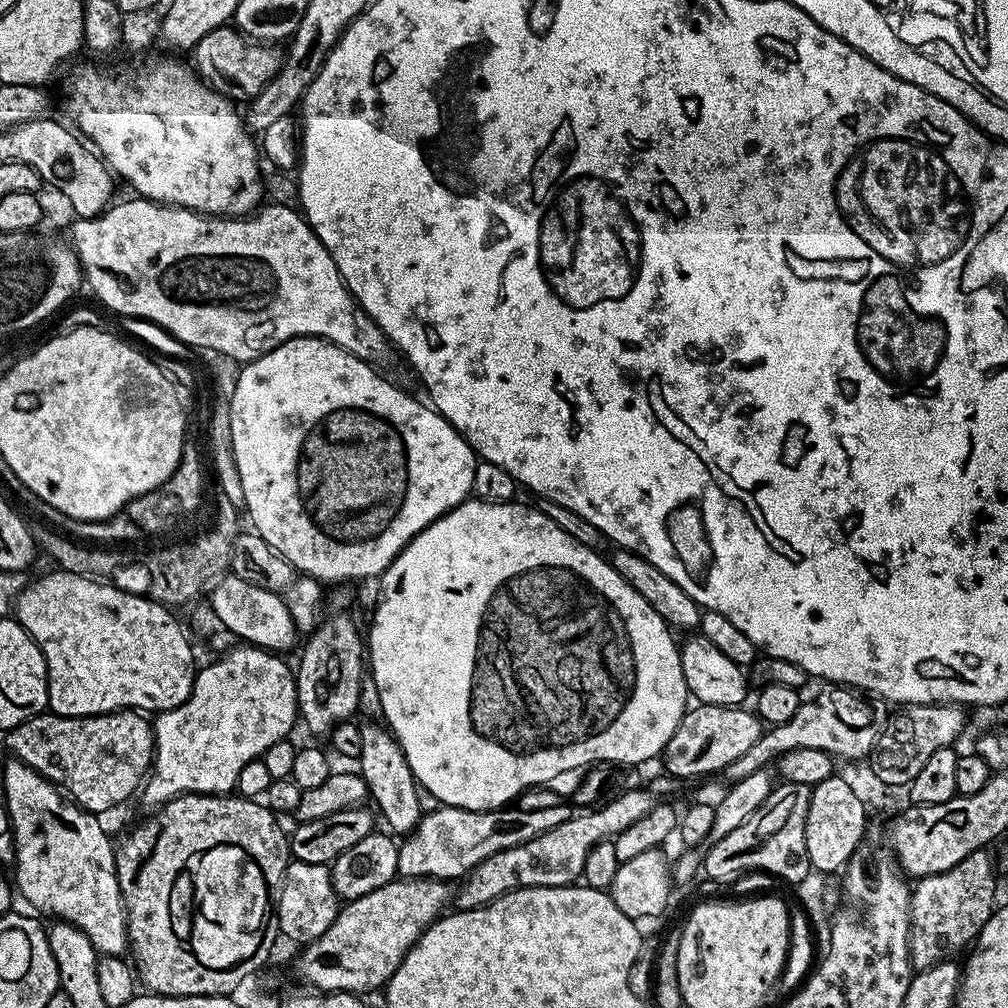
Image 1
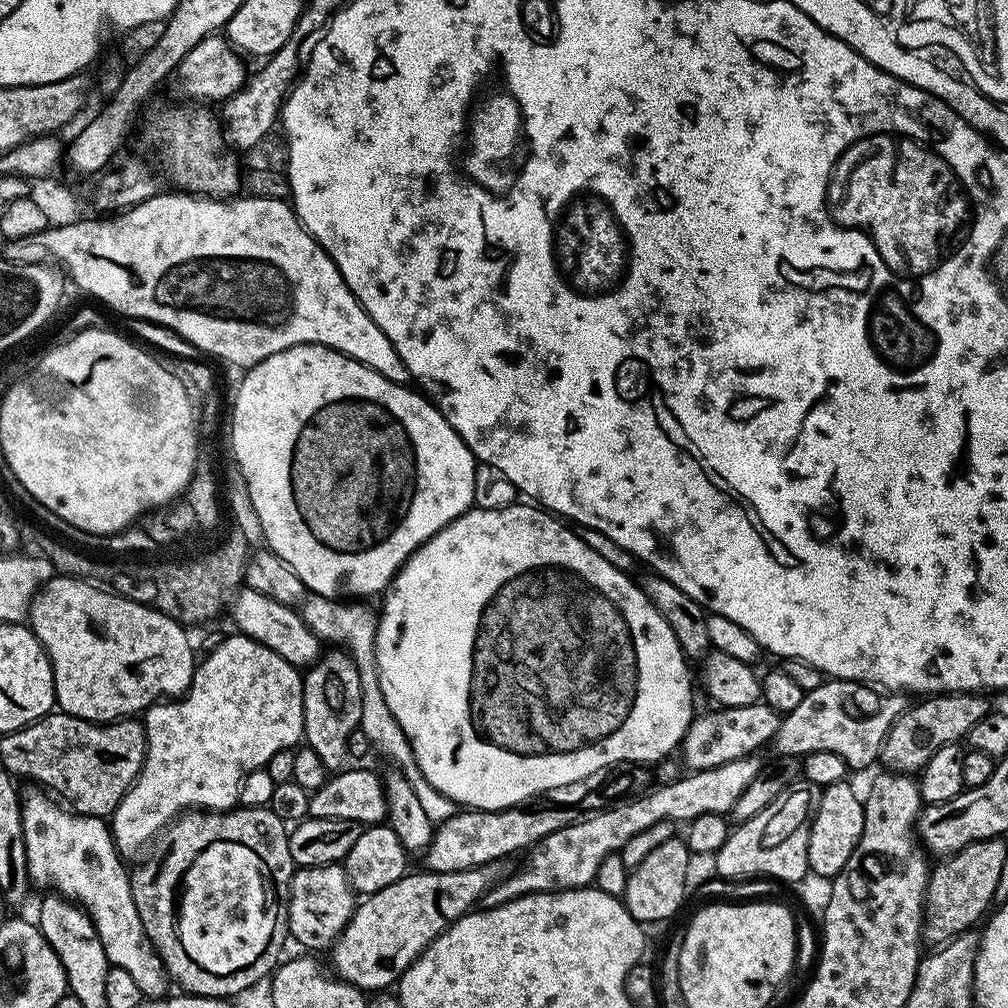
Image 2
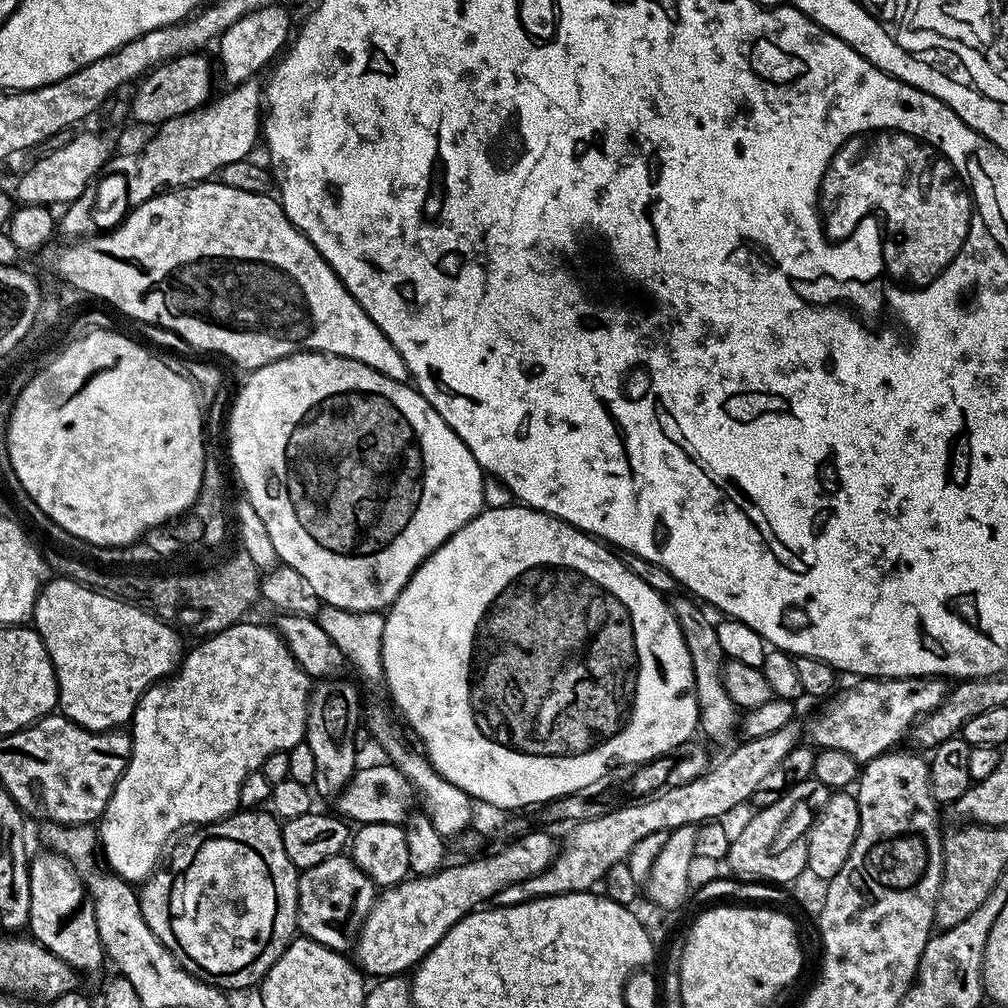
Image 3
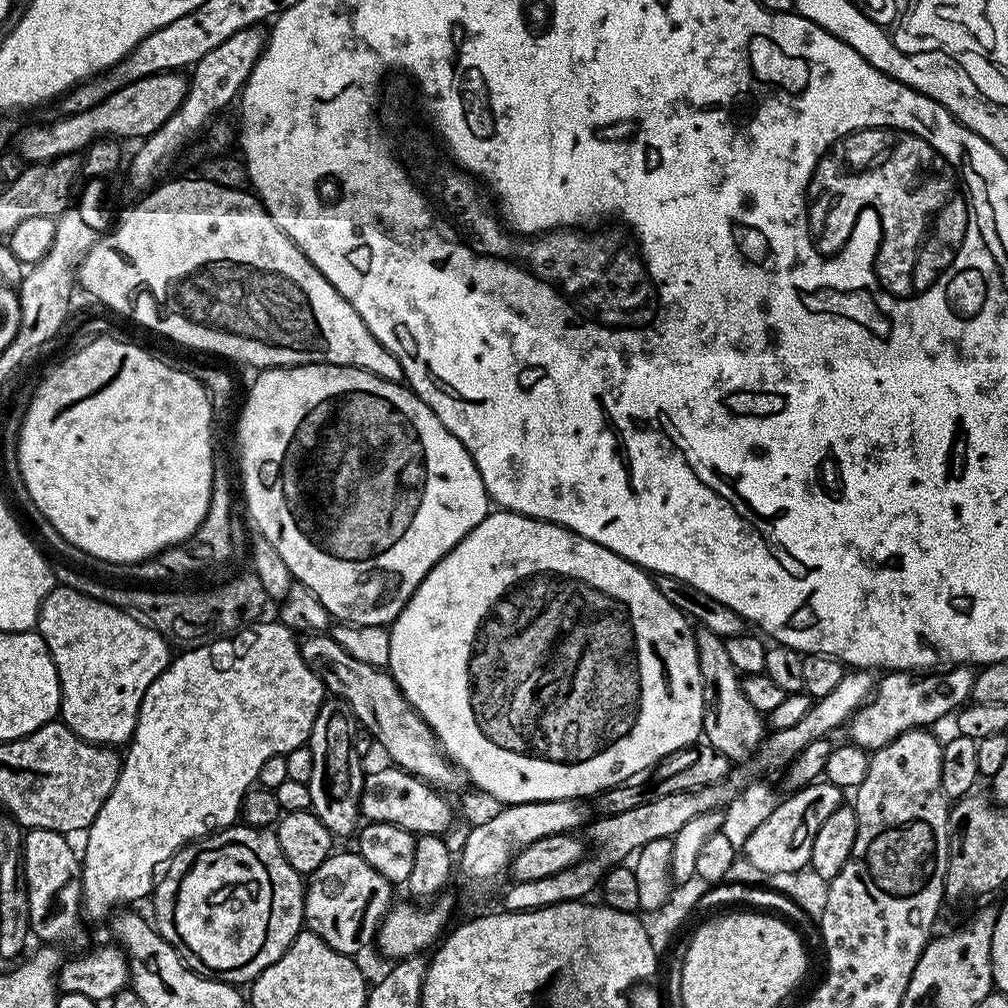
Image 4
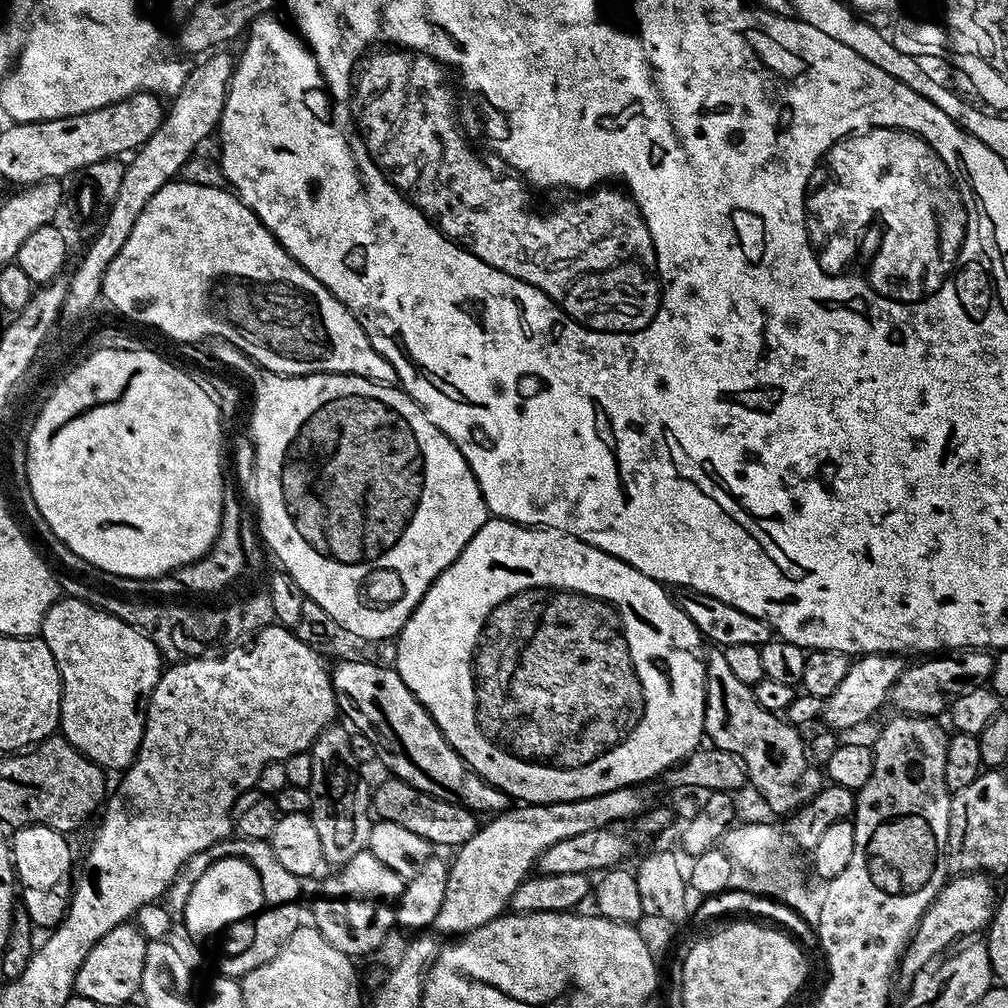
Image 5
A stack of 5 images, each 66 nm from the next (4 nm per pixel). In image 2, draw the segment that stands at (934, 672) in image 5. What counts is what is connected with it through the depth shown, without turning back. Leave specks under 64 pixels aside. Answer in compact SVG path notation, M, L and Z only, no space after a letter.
M825 679L814 690L804 693L802 702L793 712L787 713L778 726L778 734L772 739L771 751L776 751L777 757L795 756L803 758L815 752L838 754L849 769L868 768L877 763L880 747L890 730L890 726L904 713L905 697L900 694L889 694L884 690L860 683L859 680Z

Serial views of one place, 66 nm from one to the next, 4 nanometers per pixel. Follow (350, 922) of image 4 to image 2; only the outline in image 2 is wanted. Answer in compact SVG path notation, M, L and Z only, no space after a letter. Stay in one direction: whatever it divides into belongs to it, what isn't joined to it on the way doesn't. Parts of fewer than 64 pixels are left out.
M339 863L313 868L297 867L288 884L288 936L296 939L304 950L331 949L356 913L357 903L357 893L352 891Z

